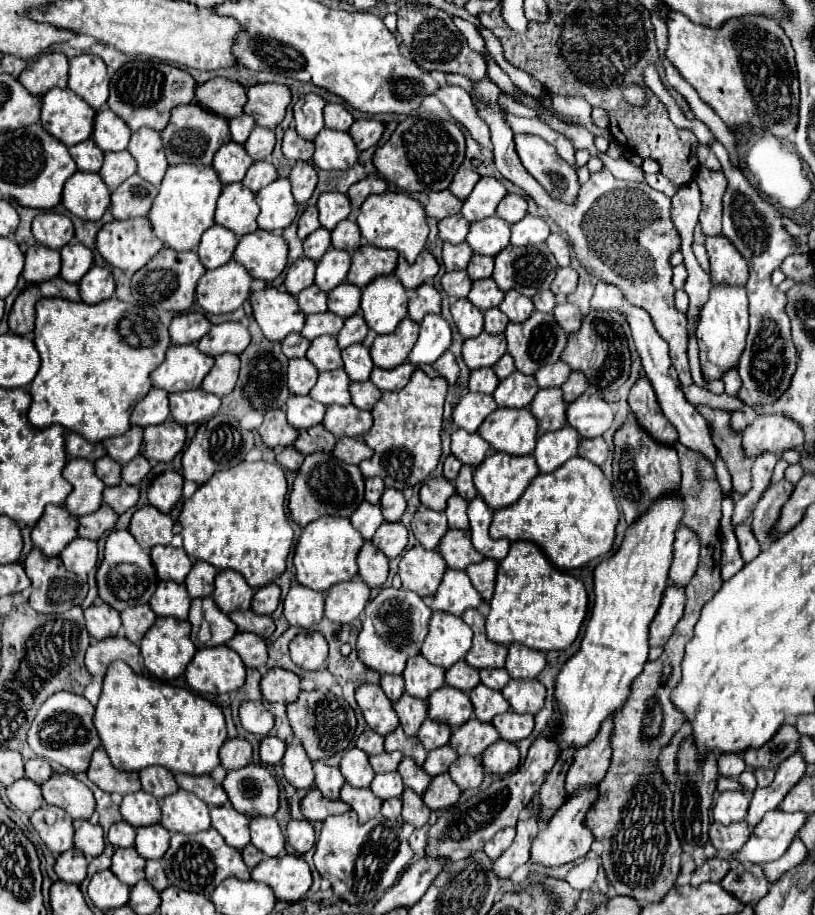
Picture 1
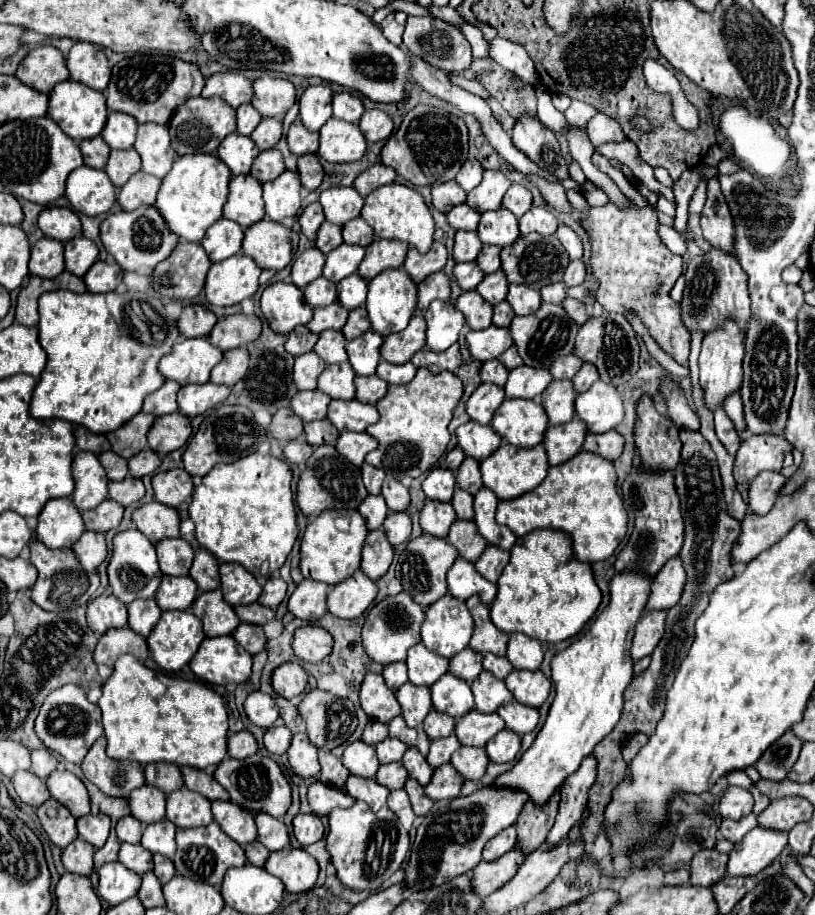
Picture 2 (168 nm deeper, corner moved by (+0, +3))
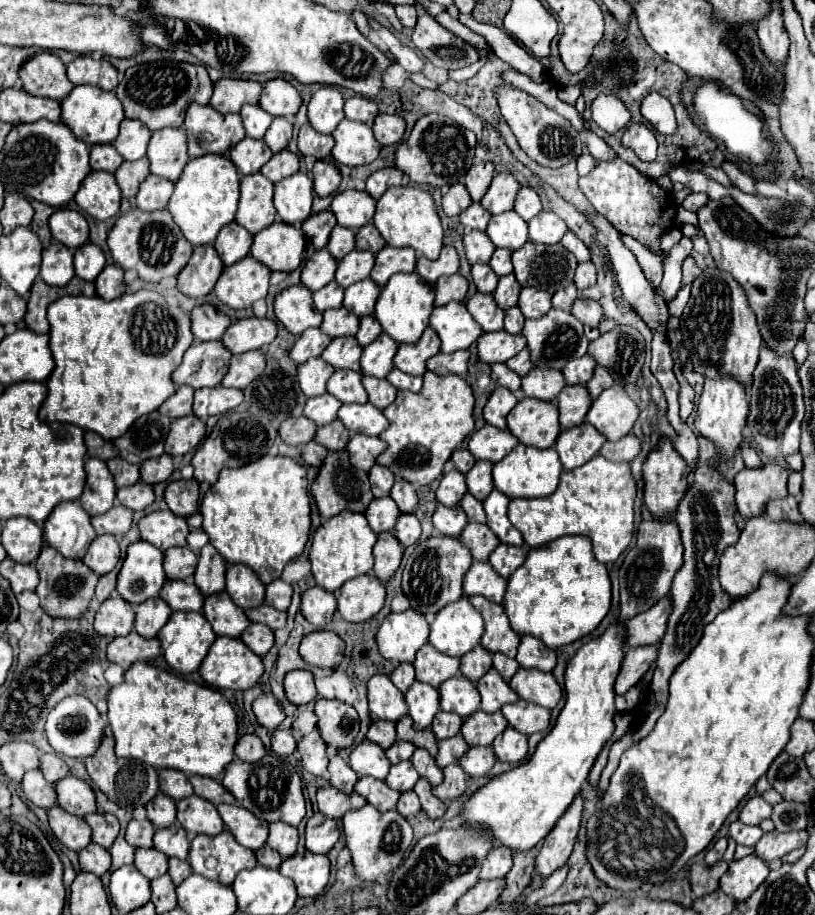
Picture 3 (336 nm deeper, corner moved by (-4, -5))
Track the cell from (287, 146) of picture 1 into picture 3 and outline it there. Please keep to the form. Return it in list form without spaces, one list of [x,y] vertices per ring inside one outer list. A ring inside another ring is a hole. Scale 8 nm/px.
[[[308,122],[300,128],[298,148],[302,156],[314,156],[316,160],[326,160],[330,158],[332,146],[334,146],[334,138],[330,134],[316,132]]]

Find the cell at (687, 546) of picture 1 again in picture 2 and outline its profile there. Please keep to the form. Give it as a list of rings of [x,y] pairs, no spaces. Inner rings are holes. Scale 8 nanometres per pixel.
[[[674,556],[656,574],[656,580],[648,598],[648,610],[674,606],[682,596],[684,584],[686,584],[686,570],[684,570],[682,558]]]

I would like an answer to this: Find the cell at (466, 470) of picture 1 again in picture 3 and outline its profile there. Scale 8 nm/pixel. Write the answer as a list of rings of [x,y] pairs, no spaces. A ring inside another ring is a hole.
[[[478,460],[474,468],[466,474],[468,482],[468,492],[474,494],[478,500],[486,500],[486,496],[494,490],[492,482],[492,462],[488,460]]]

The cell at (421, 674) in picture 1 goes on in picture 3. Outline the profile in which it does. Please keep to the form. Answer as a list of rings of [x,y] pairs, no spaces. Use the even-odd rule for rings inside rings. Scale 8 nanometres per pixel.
[[[424,644],[414,660],[414,668],[416,668],[416,680],[426,682],[434,688],[438,688],[444,680],[452,678],[458,674],[460,668],[460,658],[448,656],[438,652],[432,644]]]

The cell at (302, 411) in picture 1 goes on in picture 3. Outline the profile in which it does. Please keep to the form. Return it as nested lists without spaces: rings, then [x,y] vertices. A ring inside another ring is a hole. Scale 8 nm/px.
[[[326,392],[326,394],[310,398],[306,402],[304,416],[314,420],[318,426],[324,426],[324,424],[330,424],[332,420],[336,420],[336,412],[340,406],[342,406],[342,402]]]

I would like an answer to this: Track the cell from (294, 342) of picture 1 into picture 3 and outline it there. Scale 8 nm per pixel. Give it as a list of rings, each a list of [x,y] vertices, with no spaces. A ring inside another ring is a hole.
[[[310,328],[306,330],[304,334],[298,336],[292,352],[290,352],[290,358],[296,362],[296,364],[302,364],[306,362],[308,358],[314,358],[314,356],[320,356],[322,350],[326,350],[326,346],[332,342],[332,338],[328,334],[324,334],[320,328]]]

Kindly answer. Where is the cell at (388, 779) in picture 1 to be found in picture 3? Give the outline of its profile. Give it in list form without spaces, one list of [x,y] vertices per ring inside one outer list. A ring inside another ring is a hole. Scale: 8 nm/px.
[[[410,760],[406,762],[400,762],[400,764],[394,764],[386,776],[386,782],[390,788],[394,790],[400,790],[400,792],[406,792],[406,790],[412,790],[414,784],[418,782],[418,772],[416,768],[412,766]]]

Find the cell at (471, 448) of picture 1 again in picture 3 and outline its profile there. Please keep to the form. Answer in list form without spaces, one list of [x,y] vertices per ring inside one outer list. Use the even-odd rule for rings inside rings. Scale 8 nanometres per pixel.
[[[492,424],[482,426],[480,430],[476,430],[470,436],[468,442],[468,450],[472,452],[472,456],[476,460],[490,460],[490,462],[498,462],[502,460],[514,446],[518,444],[518,438],[506,428],[500,430]]]

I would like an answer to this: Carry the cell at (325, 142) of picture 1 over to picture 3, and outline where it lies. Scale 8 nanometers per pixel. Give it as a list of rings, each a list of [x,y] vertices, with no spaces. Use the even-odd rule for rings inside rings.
[[[344,118],[334,130],[336,146],[332,150],[332,158],[344,166],[360,166],[370,164],[380,154],[380,144],[374,138],[372,128],[366,122],[356,122]]]

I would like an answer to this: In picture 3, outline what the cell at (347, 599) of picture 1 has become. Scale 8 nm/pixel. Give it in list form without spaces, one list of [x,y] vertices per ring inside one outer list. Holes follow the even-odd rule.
[[[374,574],[352,578],[340,588],[340,594],[336,592],[338,612],[348,622],[366,622],[374,618],[382,610],[384,598],[386,588]]]

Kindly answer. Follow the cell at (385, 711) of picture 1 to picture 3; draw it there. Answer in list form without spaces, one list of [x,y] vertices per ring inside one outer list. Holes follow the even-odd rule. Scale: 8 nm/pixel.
[[[376,674],[368,682],[368,704],[372,720],[400,720],[408,714],[404,694],[392,684],[390,676]]]

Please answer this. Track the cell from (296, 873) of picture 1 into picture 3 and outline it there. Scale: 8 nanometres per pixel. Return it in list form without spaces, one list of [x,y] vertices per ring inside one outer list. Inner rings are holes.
[[[306,850],[304,854],[294,854],[286,858],[278,870],[294,880],[298,896],[314,898],[328,884],[330,860],[324,854],[312,854]]]

